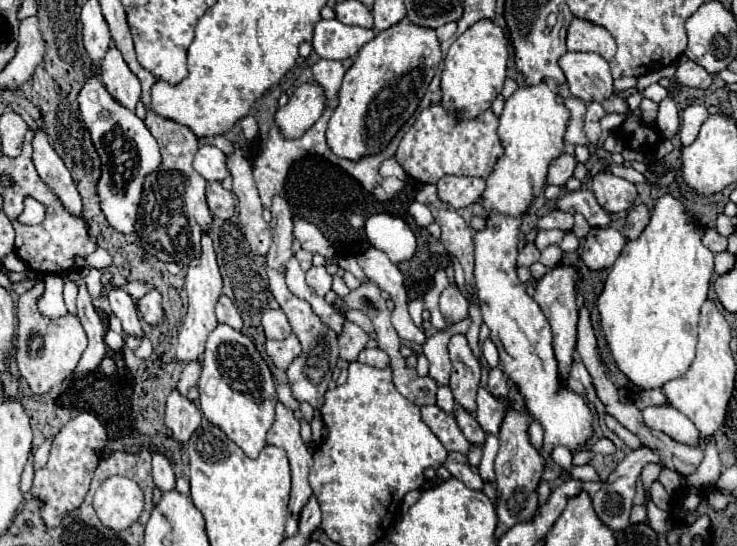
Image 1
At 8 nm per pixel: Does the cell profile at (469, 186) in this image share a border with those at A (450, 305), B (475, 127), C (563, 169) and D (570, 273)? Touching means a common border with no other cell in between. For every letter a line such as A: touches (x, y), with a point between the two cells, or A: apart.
A: apart
B: touches (459, 175)
C: apart
D: apart

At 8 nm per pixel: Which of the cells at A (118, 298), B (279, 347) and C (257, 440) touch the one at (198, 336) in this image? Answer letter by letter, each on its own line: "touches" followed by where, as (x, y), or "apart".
A: apart
B: apart
C: touches (206, 340)

